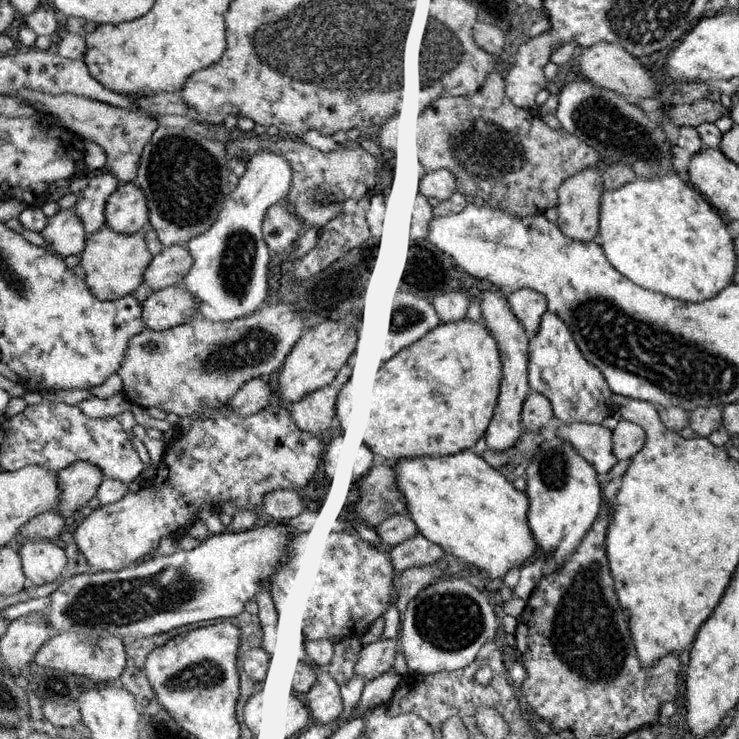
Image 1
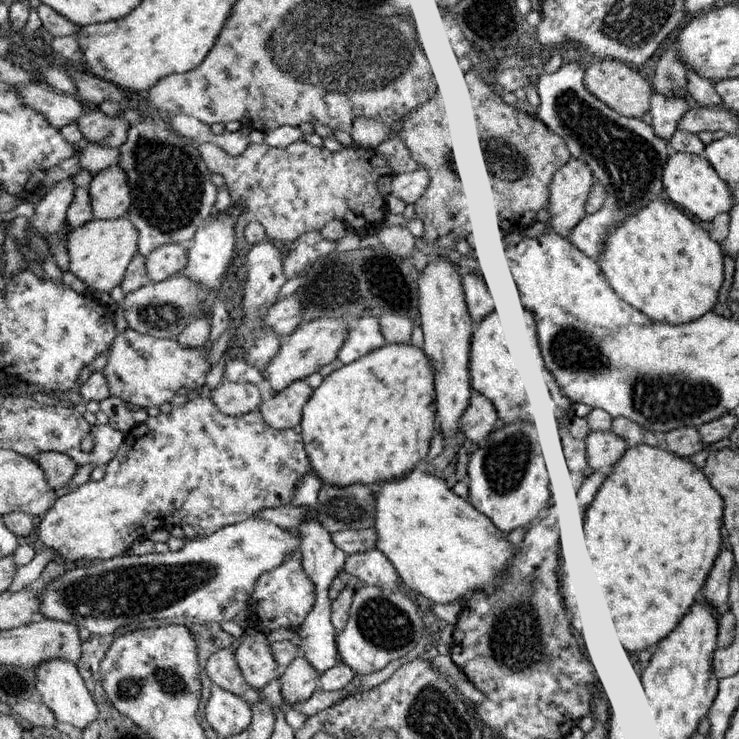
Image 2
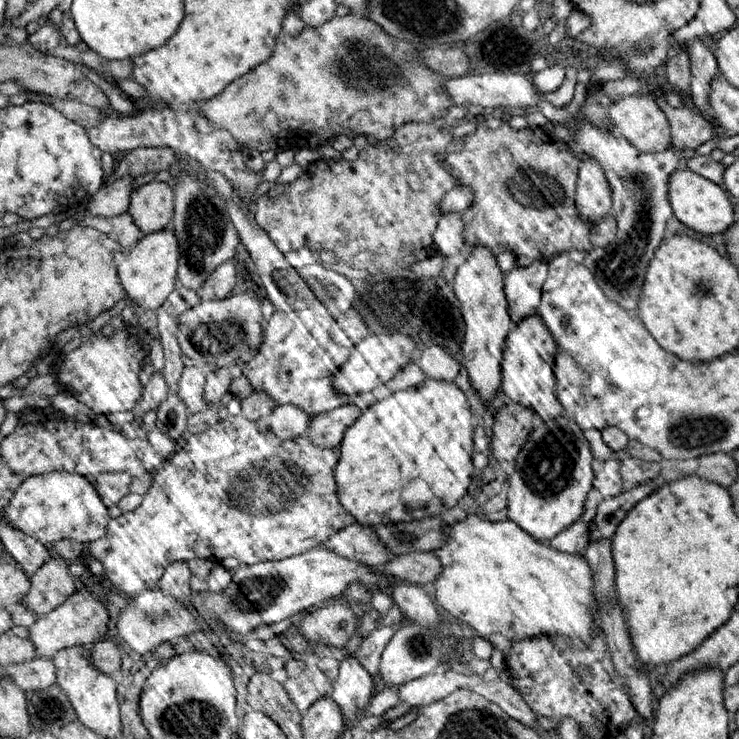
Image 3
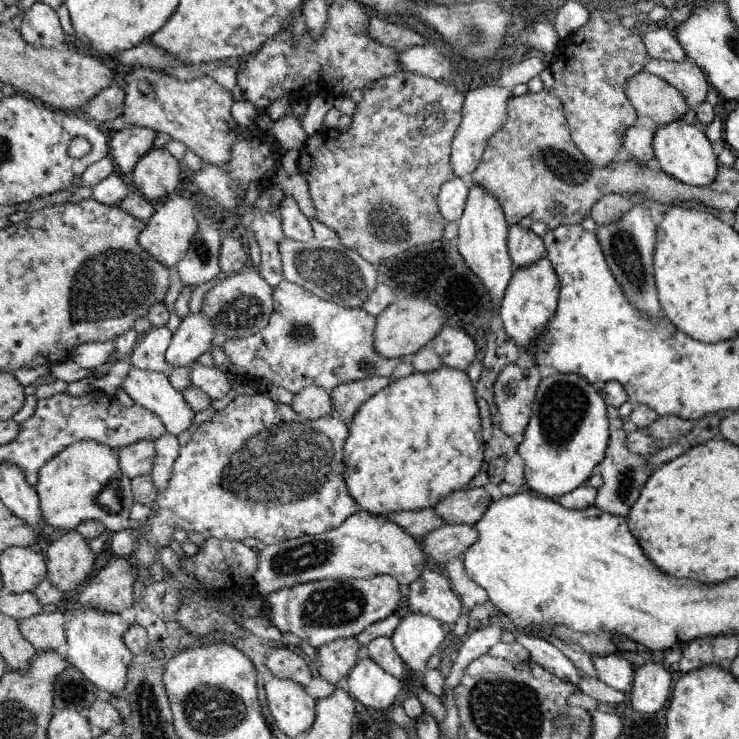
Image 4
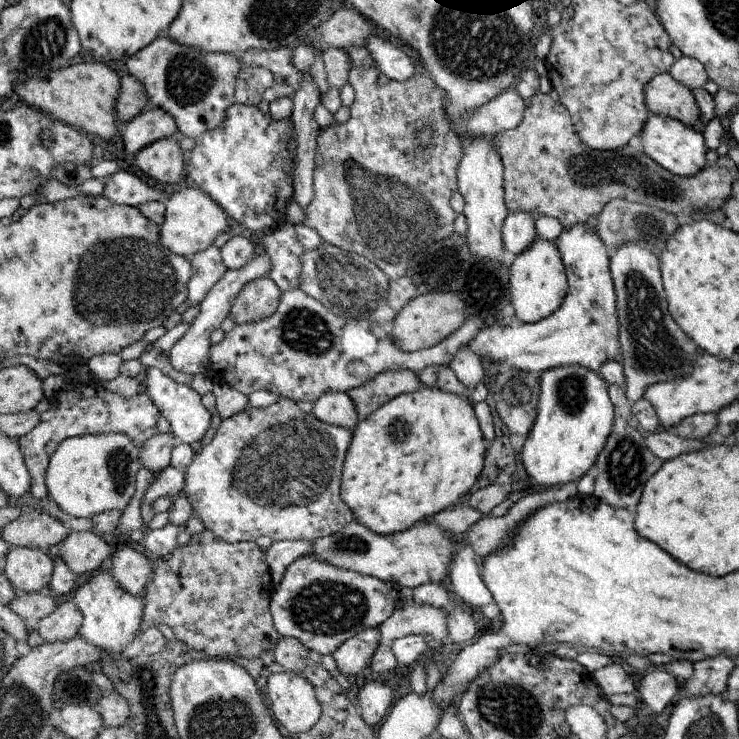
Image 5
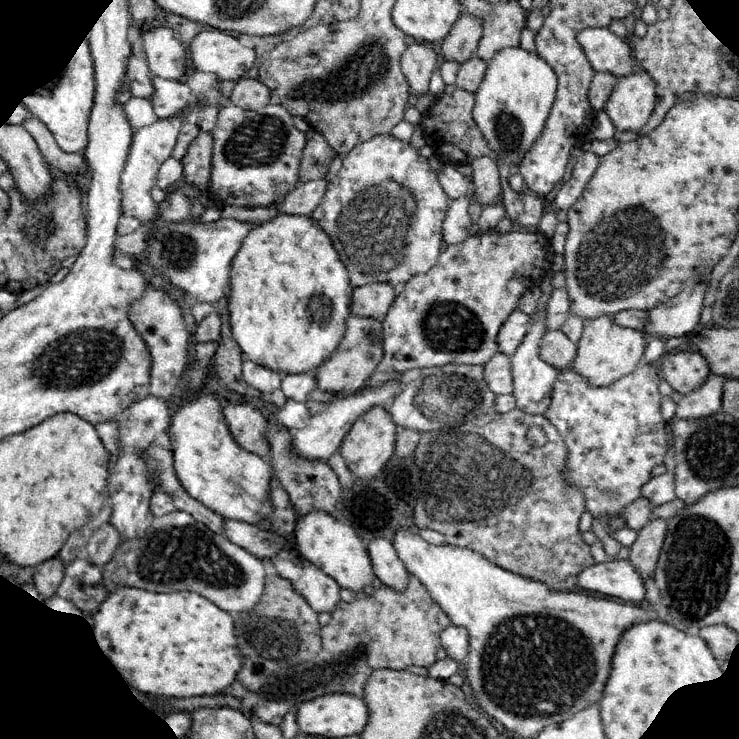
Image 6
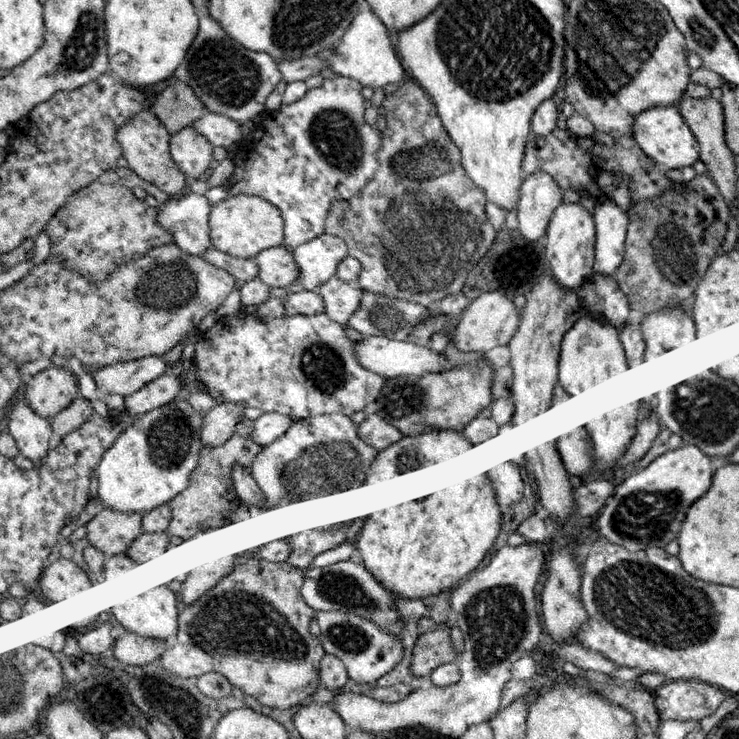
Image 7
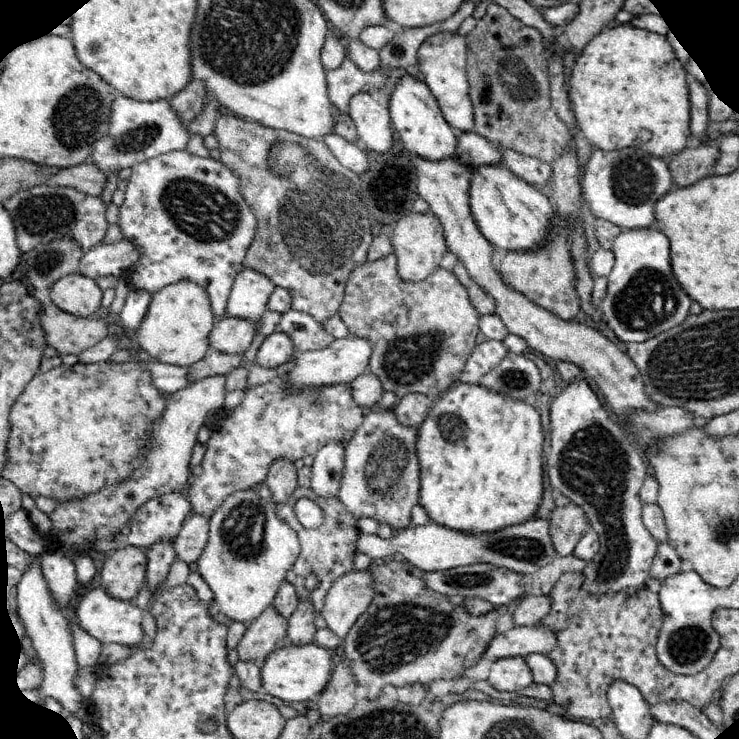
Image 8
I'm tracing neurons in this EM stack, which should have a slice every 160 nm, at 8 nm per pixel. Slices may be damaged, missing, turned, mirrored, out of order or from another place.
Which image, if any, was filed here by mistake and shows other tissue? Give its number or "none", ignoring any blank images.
none

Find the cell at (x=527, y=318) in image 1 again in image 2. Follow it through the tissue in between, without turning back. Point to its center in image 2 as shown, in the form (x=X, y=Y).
(x=481, y=299)

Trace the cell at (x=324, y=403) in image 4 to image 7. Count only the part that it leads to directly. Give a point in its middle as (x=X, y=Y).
(x=376, y=432)

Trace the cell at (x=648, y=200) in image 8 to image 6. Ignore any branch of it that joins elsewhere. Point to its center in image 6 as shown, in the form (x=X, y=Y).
(x=177, y=553)

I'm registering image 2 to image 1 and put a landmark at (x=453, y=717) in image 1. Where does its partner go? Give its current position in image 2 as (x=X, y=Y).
(x=386, y=723)

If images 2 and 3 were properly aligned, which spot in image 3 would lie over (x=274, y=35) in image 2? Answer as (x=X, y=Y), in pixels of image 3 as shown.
(x=302, y=60)

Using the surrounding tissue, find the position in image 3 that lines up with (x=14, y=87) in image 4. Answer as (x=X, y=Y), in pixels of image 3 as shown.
(x=18, y=102)

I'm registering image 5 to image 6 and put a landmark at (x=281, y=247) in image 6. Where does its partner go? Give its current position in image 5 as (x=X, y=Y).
(x=381, y=516)

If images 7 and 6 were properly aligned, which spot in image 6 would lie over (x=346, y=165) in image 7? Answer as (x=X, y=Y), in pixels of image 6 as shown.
(x=565, y=482)

